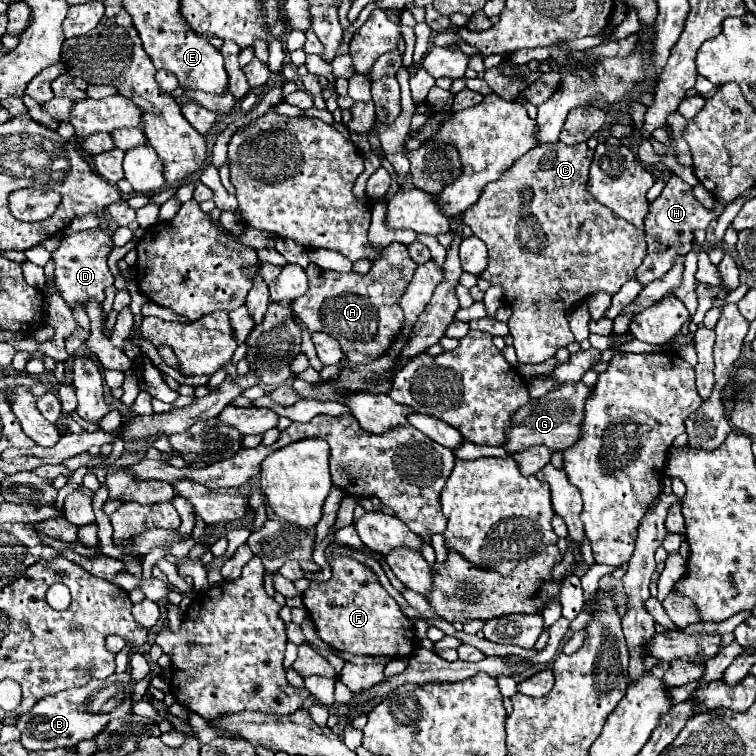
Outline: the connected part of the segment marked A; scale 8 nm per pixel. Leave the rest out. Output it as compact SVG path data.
M402 243L388 245L366 275L354 271L328 271L310 263L306 269L310 287L292 303L292 311L310 333L324 331L332 335L344 349L348 361L368 363L380 357L398 335L404 321L398 301L406 291L416 267L418 265L410 259L406 245Z

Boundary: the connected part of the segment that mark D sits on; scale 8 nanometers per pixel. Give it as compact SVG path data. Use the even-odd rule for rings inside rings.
M88 229L88 231L80 231L74 233L70 237L66 237L64 241L60 241L58 251L52 253L52 259L56 263L56 285L60 289L62 299L72 307L74 301L84 303L86 299L98 299L104 301L104 291L106 287L114 285L114 275L108 269L108 255L112 251L112 239L110 235L106 235L102 229Z

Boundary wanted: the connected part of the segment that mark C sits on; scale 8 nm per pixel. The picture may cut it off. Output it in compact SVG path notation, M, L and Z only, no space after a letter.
M558 141L538 145L524 157L516 159L498 181L488 183L480 201L464 211L464 223L488 247L488 267L480 277L492 285L500 285L508 299L506 303L512 309L508 327L520 363L544 363L560 347L572 343L574 335L566 319L568 309L598 291L614 295L624 281L636 275L636 269L646 257L644 233L616 217L588 193L586 179L592 157L594 151L590 151L586 143L564 145Z

